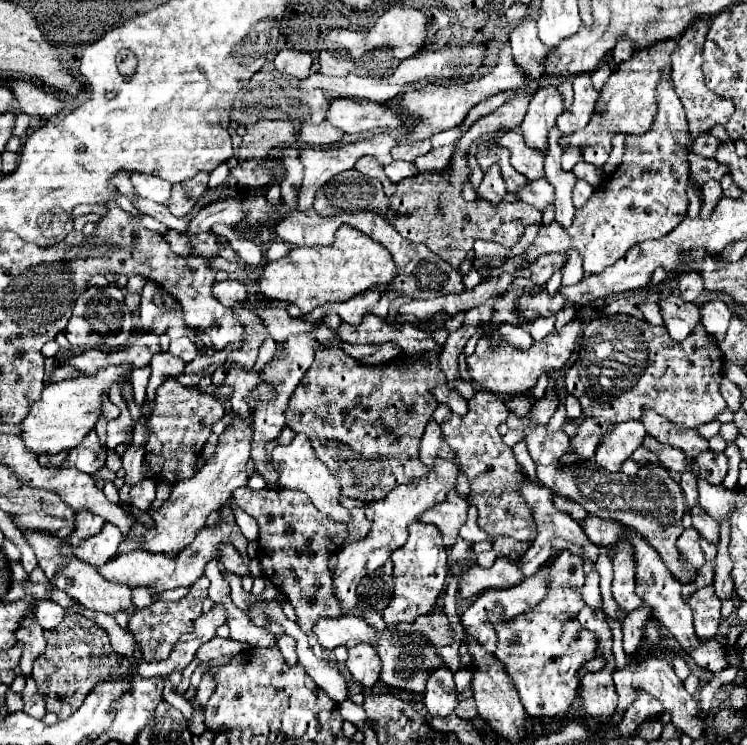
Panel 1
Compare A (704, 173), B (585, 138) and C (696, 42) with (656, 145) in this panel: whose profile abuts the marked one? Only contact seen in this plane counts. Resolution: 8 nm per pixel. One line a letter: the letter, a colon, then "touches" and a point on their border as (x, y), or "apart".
A: touches (688, 169)
B: touches (650, 126)
C: touches (681, 103)

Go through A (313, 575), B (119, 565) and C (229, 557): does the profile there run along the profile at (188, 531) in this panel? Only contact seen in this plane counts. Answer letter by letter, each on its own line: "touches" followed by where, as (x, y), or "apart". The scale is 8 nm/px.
A: touches (239, 487)
B: touches (164, 552)
C: apart

